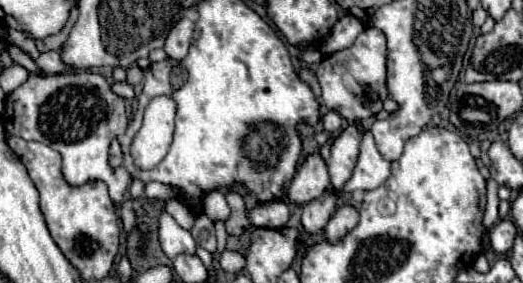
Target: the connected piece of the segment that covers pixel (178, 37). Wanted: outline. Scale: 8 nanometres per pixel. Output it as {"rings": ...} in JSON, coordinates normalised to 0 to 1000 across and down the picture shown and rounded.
{"rings":[[[344,67],[344,81],[337,81],[337,95],[329,95],[329,110],[321,117],[314,180],[321,187],[325,208],[352,208],[352,194],[359,187],[363,166],[363,138],[371,117],[371,81],[363,67]]]}

